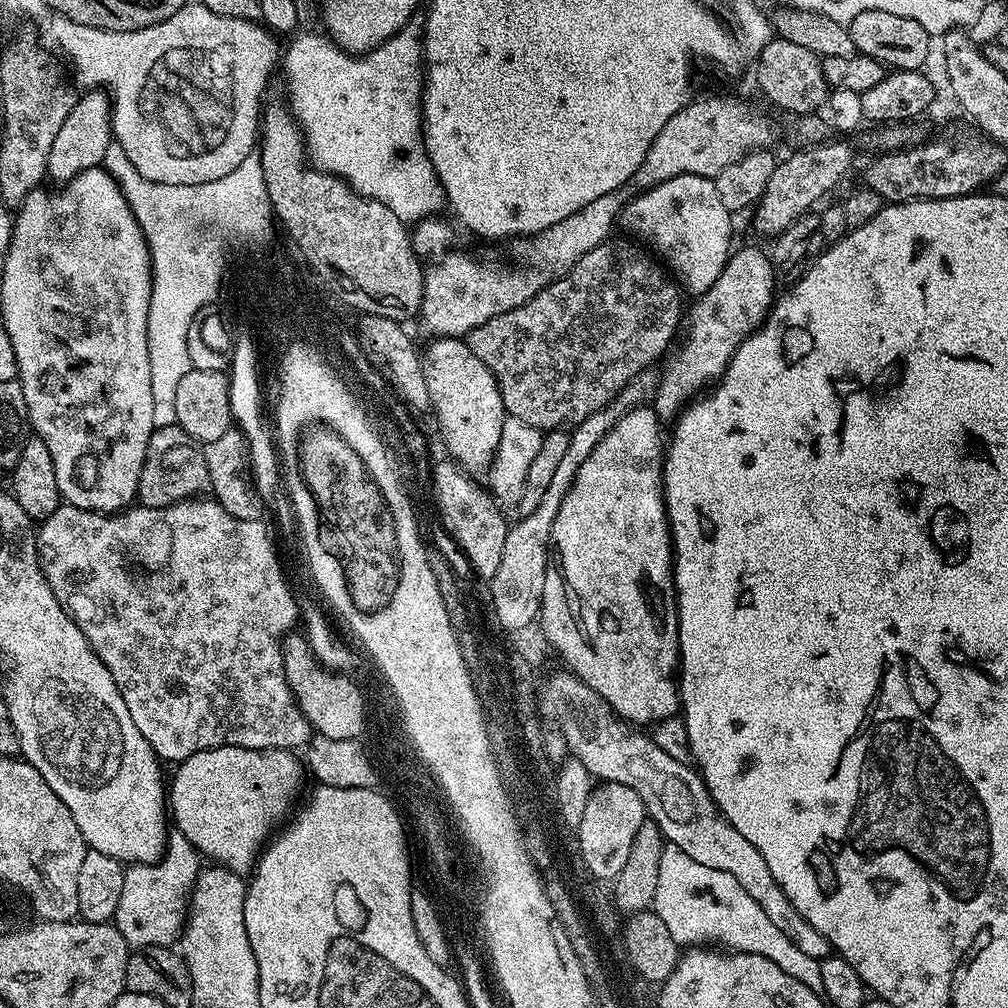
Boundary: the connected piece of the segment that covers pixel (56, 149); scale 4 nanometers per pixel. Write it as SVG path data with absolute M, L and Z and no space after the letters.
M88 90L77 99L70 118L62 122L54 146L50 150L47 175L59 182L73 180L90 168L101 167L104 163L106 146L113 143L112 135L112 102L109 93L104 90Z

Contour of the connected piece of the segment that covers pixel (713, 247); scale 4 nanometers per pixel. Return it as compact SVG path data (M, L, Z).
M675 176L658 186L643 189L625 203L622 224L623 220L625 230L633 232L628 234L647 245L667 265L671 275L693 294L710 290L718 282L734 248L733 213L722 206L716 181L707 176Z

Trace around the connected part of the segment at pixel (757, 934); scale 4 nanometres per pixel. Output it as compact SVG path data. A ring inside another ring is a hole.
M673 844L665 845L659 859L657 889L651 909L669 927L670 934L681 946L702 946L714 942L716 944L713 945L731 951L762 954L770 958L770 962L782 966L786 974L798 978L798 982L822 993L820 961L802 954L802 950L798 950L798 946L794 946L794 942L778 930L762 906L746 893L732 874L703 866Z

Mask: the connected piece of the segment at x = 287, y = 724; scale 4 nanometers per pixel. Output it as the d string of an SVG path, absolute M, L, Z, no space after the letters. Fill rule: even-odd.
M193 498L180 500L165 508L132 506L119 514L91 512L64 502L54 510L54 514L50 514L50 518L39 525L36 549L40 555L40 568L44 571L50 590L54 590L54 598L58 598L78 630L82 630L86 642L90 642L94 654L98 654L98 658L102 658L102 662L110 670L110 678L114 678L118 694L122 694L122 702L126 702L130 718L134 718L134 726L142 730L142 738L150 742L161 761L179 762L190 758L190 754L198 754L202 750L217 748L223 744L243 748L300 750L314 736L312 724L297 704L297 698L284 673L282 641L295 629L292 627L296 622L298 624L298 597L292 593L292 588L284 577L280 556L272 549L272 536L264 523L263 519L234 518L214 498Z

